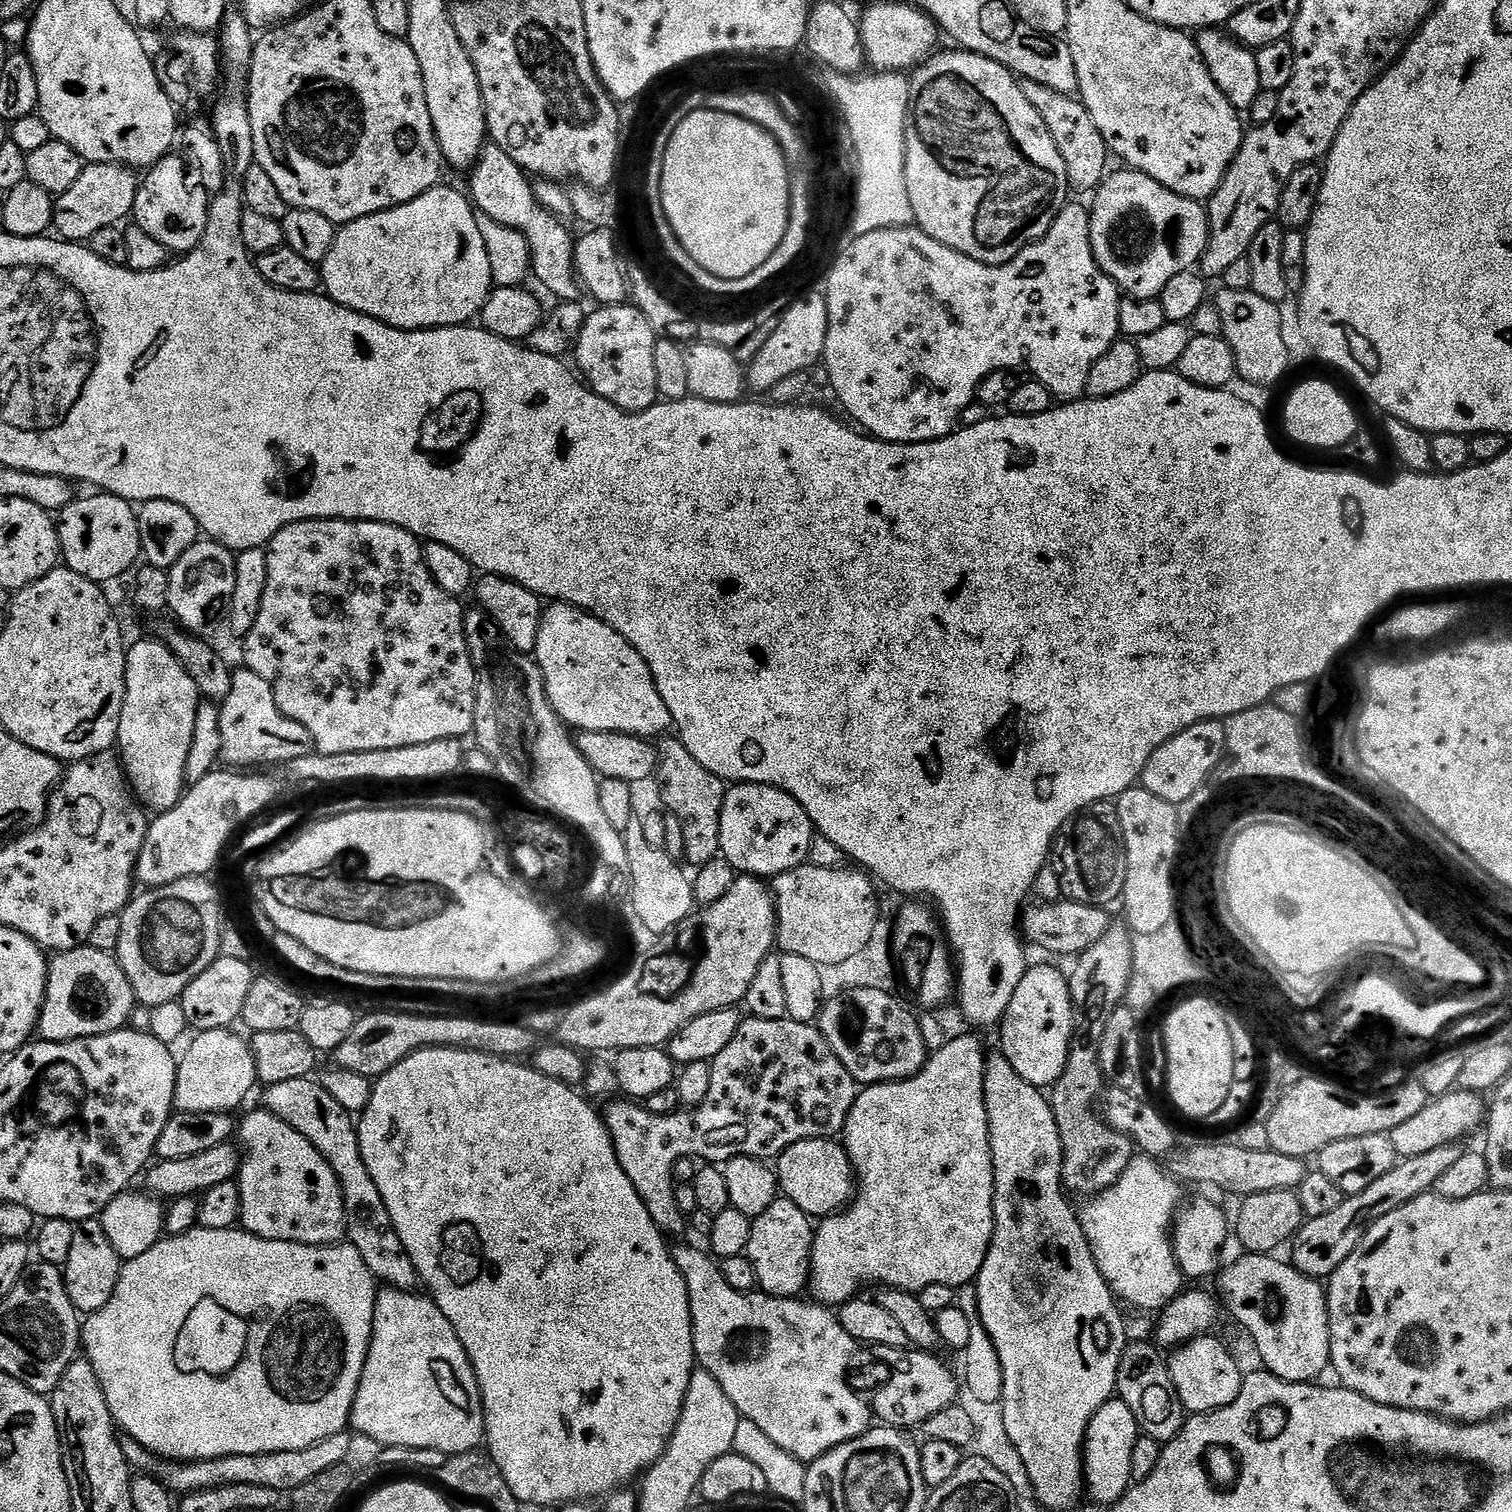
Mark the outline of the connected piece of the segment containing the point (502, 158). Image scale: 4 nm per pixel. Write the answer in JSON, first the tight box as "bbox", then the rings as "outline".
{"bbox":[470,142,582,301],"outline":[[[488,142],[480,151],[470,175],[472,175],[470,199],[477,213],[494,218],[494,222],[502,226],[510,226],[518,230],[526,238],[532,255],[530,272],[534,280],[536,276],[537,282],[550,295],[557,296],[557,301],[579,301],[582,289],[574,266],[576,240],[561,217],[541,206],[529,173],[519,168],[514,158],[510,158],[510,154],[502,150],[502,146]]]}

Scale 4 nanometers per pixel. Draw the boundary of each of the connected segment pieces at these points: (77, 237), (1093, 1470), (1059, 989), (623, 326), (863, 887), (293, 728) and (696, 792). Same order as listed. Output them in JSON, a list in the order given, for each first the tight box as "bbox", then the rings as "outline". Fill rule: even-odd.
[{"bbox":[52,163,140,242],"outline":[[[85,163],[82,174],[74,181],[74,186],[66,190],[61,196],[55,197],[52,205],[52,228],[57,232],[59,239],[69,242],[87,242],[98,230],[106,230],[106,226],[117,226],[120,220],[132,216],[132,208],[136,205],[136,195],[140,189],[140,180],[137,173],[127,164],[89,164]]]},{"bbox":[1084,1398,1142,1506],"outline":[[[1119,1398],[1107,1400],[1090,1418],[1090,1426],[1084,1439],[1084,1470],[1086,1488],[1101,1506],[1118,1503],[1134,1481],[1132,1478],[1132,1459],[1134,1446],[1139,1442],[1142,1433],[1134,1418],[1134,1410],[1126,1406]]]},{"bbox":[999,963,1076,1089],"outline":[[[1033,963],[1022,982],[1018,982],[1018,990],[1014,990],[1014,998],[1010,998],[1010,1006],[1006,1006],[1006,1014],[1000,1019],[999,1051],[1004,1053],[1017,1074],[1035,1088],[1051,1089],[1058,1078],[1062,1078],[1062,1070],[1066,1070],[1074,1039],[1072,1031],[1076,1028],[1076,1008],[1072,1005],[1072,996],[1074,989],[1064,972],[1060,973],[1052,964]]]},{"bbox":[574,303,660,412],"outline":[[[631,303],[606,304],[589,311],[584,318],[579,335],[574,340],[576,364],[579,375],[586,381],[587,387],[598,393],[606,402],[618,406],[623,412],[645,412],[653,408],[660,400],[658,378],[654,370],[654,346],[658,332],[652,328],[644,313]]]},{"bbox":[770,862,882,966],"outline":[[[805,862],[775,877],[770,887],[776,901],[779,951],[810,958],[810,962],[818,965],[833,966],[861,953],[873,933],[874,924],[882,918],[880,904],[876,901],[877,885],[869,873],[856,866],[823,868]]]},{"bbox":[220,666,313,770],"outline":[[[247,666],[237,667],[232,674],[230,694],[220,704],[222,726],[221,761],[236,770],[252,770],[255,764],[291,765],[293,760],[313,755],[310,730],[294,718],[286,718],[274,702],[274,690],[266,678],[258,678]]]},{"bbox":[654,738,726,869],"outline":[[[664,738],[658,744],[658,759],[656,761],[656,774],[654,784],[660,787],[660,800],[668,807],[667,811],[682,822],[682,842],[684,843],[685,861],[689,860],[693,864],[693,869],[700,869],[704,864],[720,856],[720,819],[722,818],[722,802],[726,791],[725,781],[719,780],[694,754],[686,750],[684,743],[679,738]]]}]

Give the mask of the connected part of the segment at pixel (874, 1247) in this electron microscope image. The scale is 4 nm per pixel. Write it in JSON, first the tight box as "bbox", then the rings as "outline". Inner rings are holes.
{"bbox":[810,1036,996,1306],"outline":[[[955,1036],[947,1040],[937,1052],[931,1053],[921,1072],[905,1080],[890,1081],[885,1084],[861,1087],[856,1093],[856,1101],[844,1123],[842,1143],[852,1163],[854,1192],[850,1203],[835,1216],[825,1216],[819,1221],[812,1237],[812,1274],[810,1277],[811,1299],[825,1306],[839,1306],[848,1300],[857,1299],[867,1284],[880,1284],[884,1288],[897,1288],[903,1292],[919,1294],[926,1286],[950,1286],[957,1290],[971,1285],[986,1262],[988,1248],[996,1219],[994,1218],[994,1170],[992,1151],[988,1133],[988,1115],[984,1101],[984,1075],[986,1074],[986,1051],[984,1044],[976,1036]]]}

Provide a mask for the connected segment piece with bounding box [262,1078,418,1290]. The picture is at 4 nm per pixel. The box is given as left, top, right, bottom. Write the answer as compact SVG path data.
M290 1078L290 1082L278 1082L267 1085L264 1091L263 1111L282 1118L302 1138L306 1138L326 1158L326 1162L334 1170L340 1183L344 1199L344 1218L346 1221L346 1240L353 1244L362 1254L362 1262L375 1276L381 1285L405 1290L415 1289L418 1284L416 1267L402 1246L402 1238L392 1225L390 1214L386 1210L386 1202L382 1202L382 1194L378 1194L378 1186L374 1186L374 1178L370 1178L370 1170L366 1170L366 1162L360 1149L360 1134L353 1113L342 1110L342 1105L326 1090L316 1078Z

